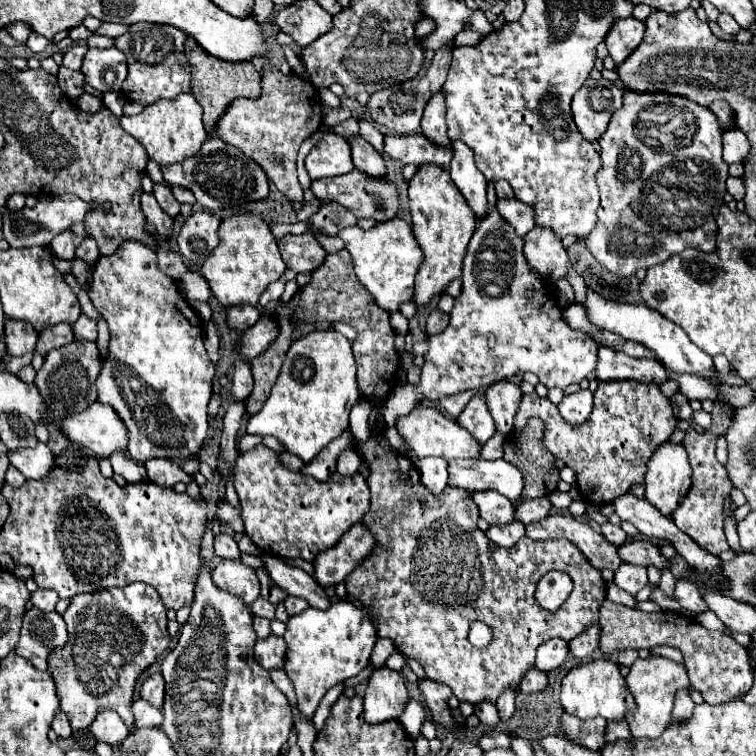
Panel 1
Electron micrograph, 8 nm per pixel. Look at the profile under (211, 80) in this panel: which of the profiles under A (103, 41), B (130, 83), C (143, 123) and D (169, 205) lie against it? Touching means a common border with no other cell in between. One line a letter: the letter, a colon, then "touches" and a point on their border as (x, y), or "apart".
A: apart
B: touches (188, 62)
C: touches (201, 113)
D: apart

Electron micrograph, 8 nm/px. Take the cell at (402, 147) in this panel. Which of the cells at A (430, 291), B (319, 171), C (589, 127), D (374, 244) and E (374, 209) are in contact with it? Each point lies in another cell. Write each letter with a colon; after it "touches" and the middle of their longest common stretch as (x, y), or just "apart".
A: touches (433, 163)
B: apart
C: apart
D: apart
E: apart

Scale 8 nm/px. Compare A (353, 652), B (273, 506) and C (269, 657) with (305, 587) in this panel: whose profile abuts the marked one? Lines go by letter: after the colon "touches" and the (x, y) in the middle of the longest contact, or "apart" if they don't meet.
A: touches (320, 608)
B: touches (272, 554)
C: apart

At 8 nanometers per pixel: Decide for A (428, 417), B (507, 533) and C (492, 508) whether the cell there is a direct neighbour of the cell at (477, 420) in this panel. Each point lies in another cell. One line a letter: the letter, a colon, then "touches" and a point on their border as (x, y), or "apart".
A: touches (468, 432)
B: apart
C: apart

